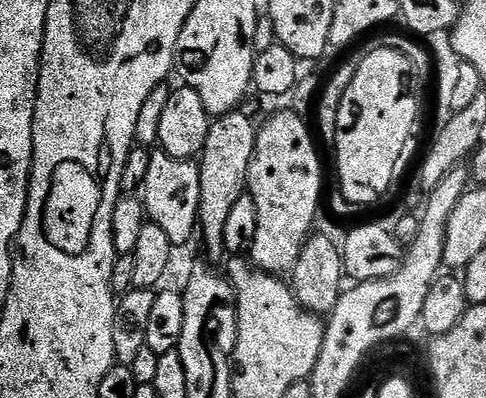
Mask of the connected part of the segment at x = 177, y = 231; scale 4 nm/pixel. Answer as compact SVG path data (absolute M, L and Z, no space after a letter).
M163 151L151 154L150 168L146 171L146 179L142 186L144 212L151 224L162 227L173 247L180 247L192 236L194 238L197 236L201 195L200 166L195 160L174 159Z

